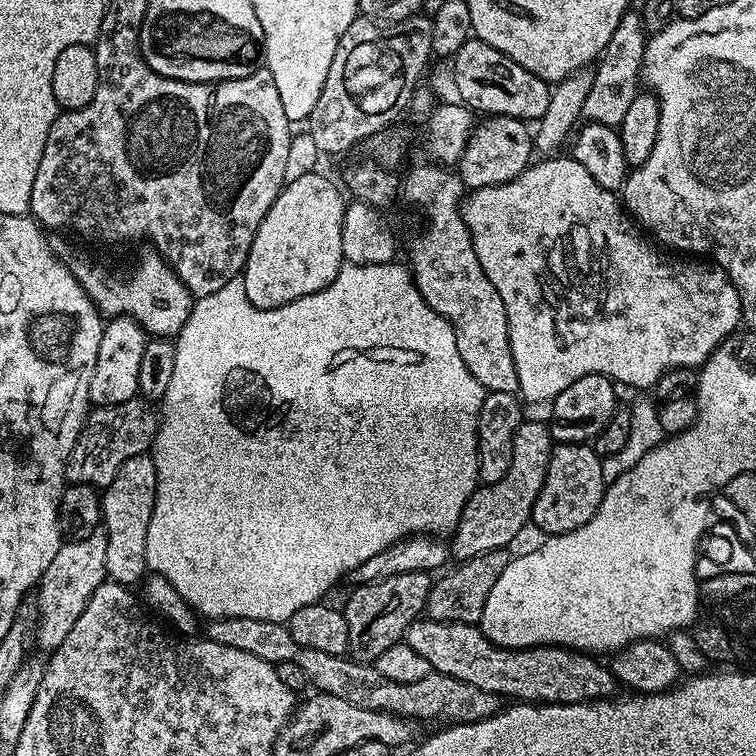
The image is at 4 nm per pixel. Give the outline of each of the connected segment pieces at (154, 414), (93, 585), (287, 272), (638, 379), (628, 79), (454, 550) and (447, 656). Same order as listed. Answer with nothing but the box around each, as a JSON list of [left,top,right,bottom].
[[66,398,158,490],[34,527,108,650],[242,172,346,308],[462,154,741,404],[582,10,649,127],[450,418,554,561],[403,618,617,704]]

